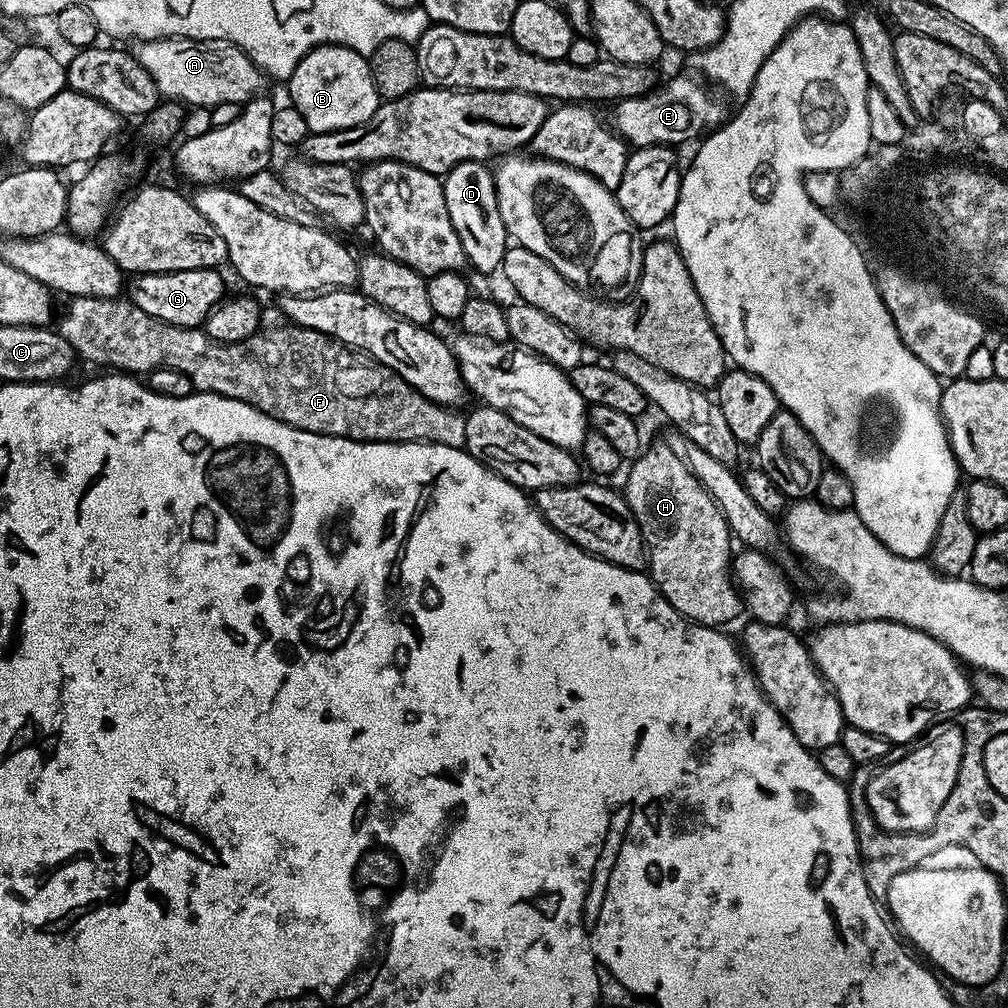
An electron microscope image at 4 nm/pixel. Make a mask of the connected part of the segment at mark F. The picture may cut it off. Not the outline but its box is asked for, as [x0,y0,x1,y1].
[58,296,466,448]

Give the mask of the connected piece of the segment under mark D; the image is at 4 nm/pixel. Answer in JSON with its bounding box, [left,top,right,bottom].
[442,160,510,272]

